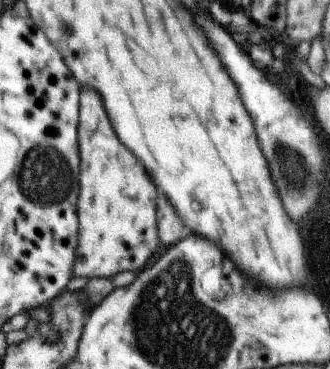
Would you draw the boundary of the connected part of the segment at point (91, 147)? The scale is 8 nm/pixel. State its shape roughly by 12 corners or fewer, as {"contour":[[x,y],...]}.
{"contour":[[81,92],[75,278],[138,272],[155,188]]}

